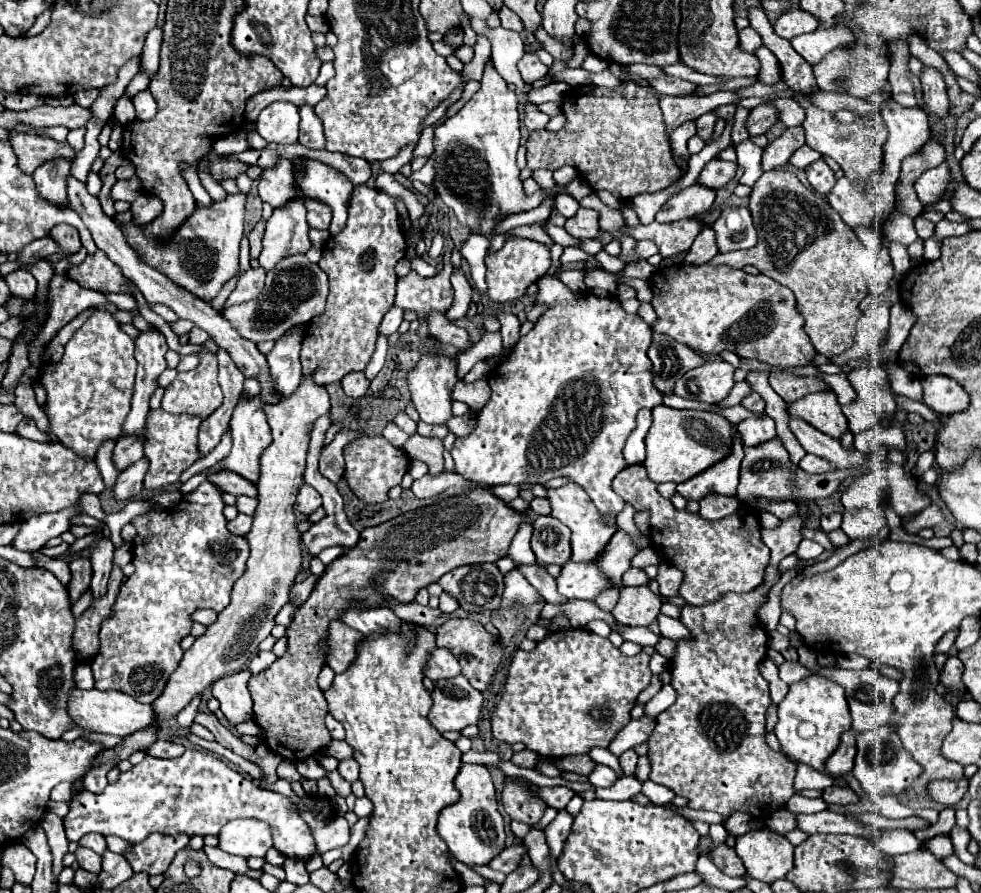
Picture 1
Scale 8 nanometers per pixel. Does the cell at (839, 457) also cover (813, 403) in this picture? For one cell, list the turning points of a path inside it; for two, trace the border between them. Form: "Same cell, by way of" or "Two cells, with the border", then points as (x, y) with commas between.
Two cells, with the border (789, 413), (795, 417), (802, 418), (803, 421), (808, 422), (816, 430), (820, 430), (820, 432), (824, 432), (824, 434), (841, 441)

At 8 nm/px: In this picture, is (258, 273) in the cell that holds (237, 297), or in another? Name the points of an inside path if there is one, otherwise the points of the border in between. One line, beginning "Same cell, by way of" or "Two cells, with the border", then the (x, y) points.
Same cell, by way of (244, 283)

